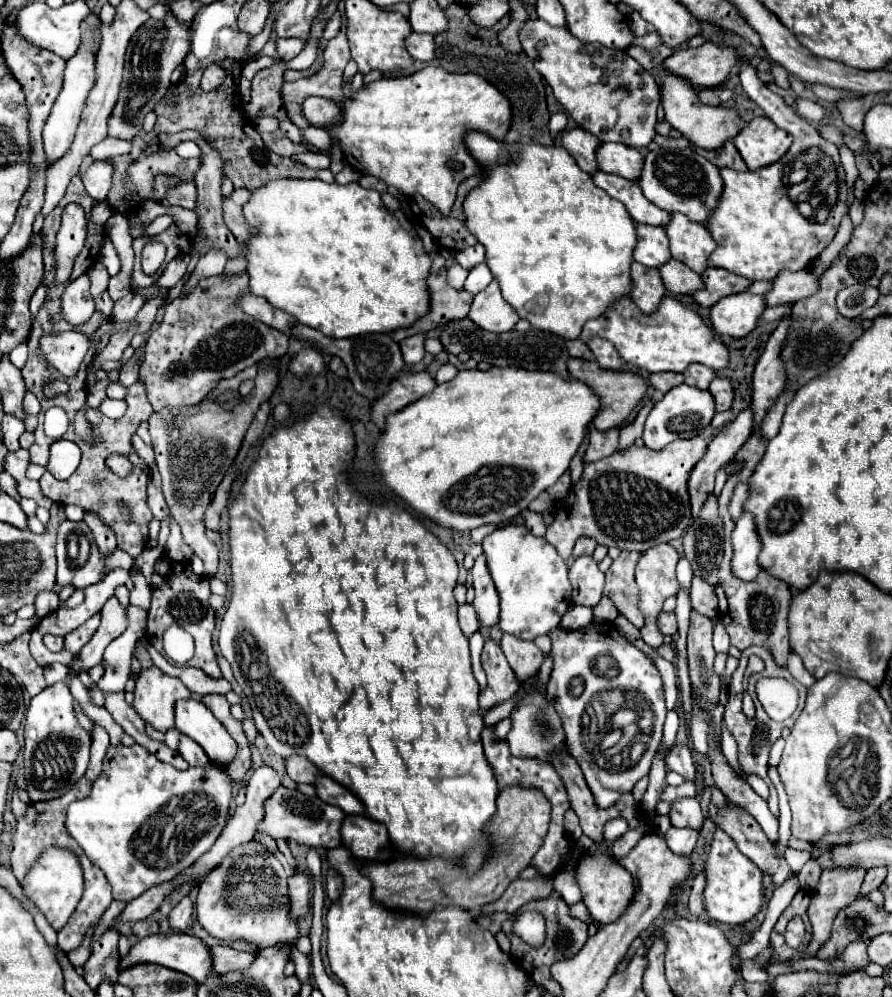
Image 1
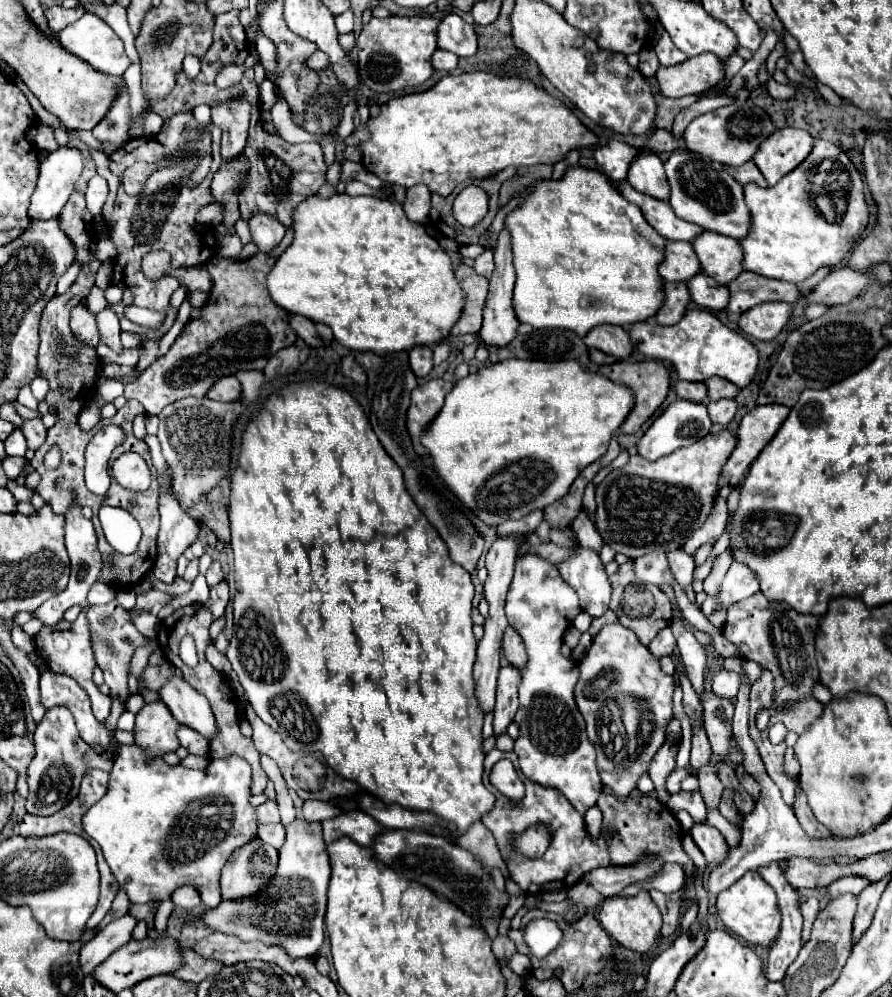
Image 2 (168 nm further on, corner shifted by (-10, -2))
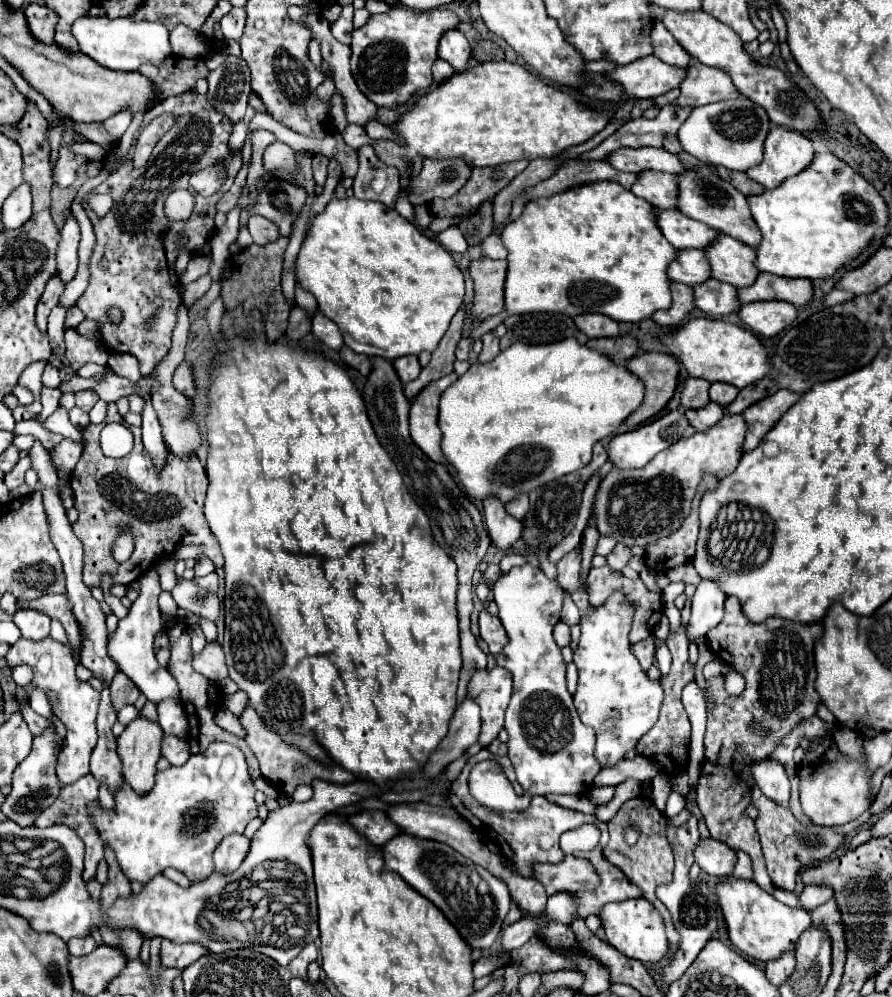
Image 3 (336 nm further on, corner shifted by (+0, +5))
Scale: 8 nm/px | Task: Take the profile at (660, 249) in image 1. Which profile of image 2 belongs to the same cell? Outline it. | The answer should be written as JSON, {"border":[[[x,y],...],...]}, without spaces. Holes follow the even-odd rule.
{"border":[[[667,241],[665,261],[659,265],[659,275],[665,281],[689,281],[693,275],[701,273],[699,259],[695,259],[695,249],[687,241]]]}

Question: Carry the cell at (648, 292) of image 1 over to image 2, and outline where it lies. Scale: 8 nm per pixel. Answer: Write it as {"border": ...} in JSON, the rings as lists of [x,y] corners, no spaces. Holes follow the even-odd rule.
{"border":[[[665,281],[665,303],[657,311],[655,319],[659,325],[675,325],[685,315],[687,305],[691,301],[691,295],[687,291],[687,285],[683,281],[669,283]]]}

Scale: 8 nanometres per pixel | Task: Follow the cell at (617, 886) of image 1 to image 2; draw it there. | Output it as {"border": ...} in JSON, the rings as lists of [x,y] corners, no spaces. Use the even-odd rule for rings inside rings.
{"border":[[[641,891],[635,897],[611,897],[603,903],[603,909],[599,909],[599,921],[603,925],[603,929],[623,947],[635,951],[635,953],[647,953],[653,943],[659,939],[661,935],[661,911],[655,907],[655,903],[651,901],[647,891]]]}

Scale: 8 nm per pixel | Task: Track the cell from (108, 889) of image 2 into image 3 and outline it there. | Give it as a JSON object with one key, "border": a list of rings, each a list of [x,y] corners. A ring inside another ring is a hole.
{"border":[[[93,774],[81,776],[81,780],[77,780],[77,782],[69,784],[69,786],[63,786],[61,792],[59,792],[59,796],[57,796],[57,800],[55,800],[49,808],[45,808],[45,810],[37,816],[37,820],[35,820],[35,826],[65,824],[65,826],[69,826],[69,828],[73,828],[73,830],[77,832],[77,836],[85,842],[85,870],[83,870],[83,880],[85,880],[85,882],[89,882],[89,880],[95,878],[97,864],[103,860],[103,850],[105,850],[101,838],[97,836],[97,830],[93,828],[93,822],[89,820],[89,814],[87,814],[87,802],[97,800],[97,788],[99,788],[99,784],[97,784],[97,780],[93,778]]]}

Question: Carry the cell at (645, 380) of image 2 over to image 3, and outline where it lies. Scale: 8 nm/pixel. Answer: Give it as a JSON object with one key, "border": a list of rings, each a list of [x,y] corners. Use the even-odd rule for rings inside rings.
{"border":[[[641,352],[629,358],[625,368],[633,372],[645,386],[645,398],[641,406],[625,420],[629,428],[635,428],[637,424],[655,416],[669,402],[677,386],[679,364],[671,354]]]}

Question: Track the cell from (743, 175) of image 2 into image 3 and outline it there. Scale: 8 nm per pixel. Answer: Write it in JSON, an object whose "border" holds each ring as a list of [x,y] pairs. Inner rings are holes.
{"border":[[[719,166],[717,170],[719,170],[719,176],[721,176],[721,178],[727,178],[727,180],[729,180],[739,192],[743,192],[745,196],[751,194],[751,192],[763,192],[763,190],[765,190],[761,184],[757,184],[755,180],[751,180],[751,178],[747,176],[747,172],[733,172],[733,170],[727,170],[727,168],[723,168],[723,166]]]}

